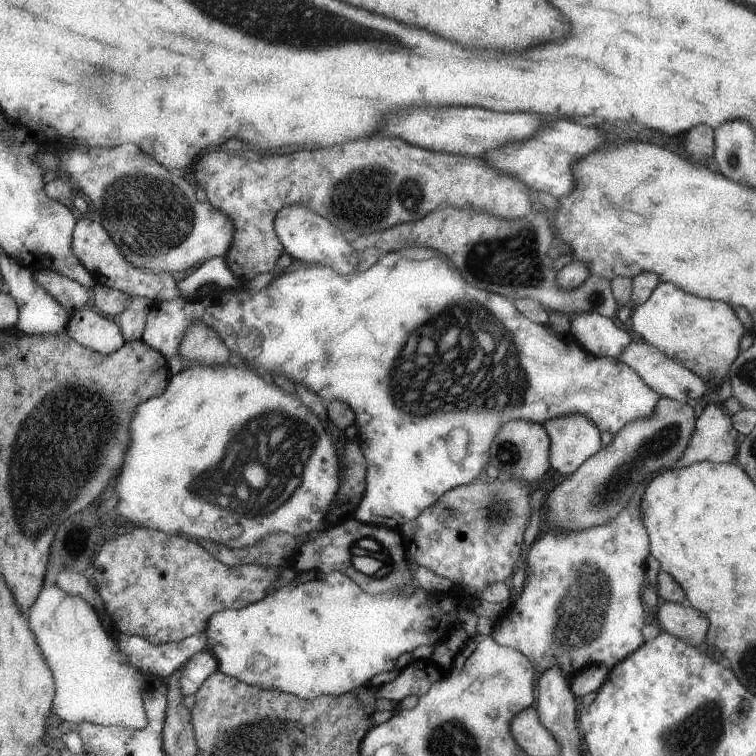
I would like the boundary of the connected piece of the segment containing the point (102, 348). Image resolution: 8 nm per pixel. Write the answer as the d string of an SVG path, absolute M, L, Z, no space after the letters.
M85 308L73 310L66 335L81 346L89 347L102 355L115 352L126 341L114 319L109 320Z

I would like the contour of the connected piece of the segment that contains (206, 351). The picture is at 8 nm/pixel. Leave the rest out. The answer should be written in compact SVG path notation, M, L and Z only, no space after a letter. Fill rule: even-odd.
M201 320L191 322L191 326L185 330L184 337L181 338L178 355L181 358L193 360L194 363L203 366L225 366L229 351L225 348L225 343L219 334L209 328L207 323ZM223 362L223 364L221 364Z

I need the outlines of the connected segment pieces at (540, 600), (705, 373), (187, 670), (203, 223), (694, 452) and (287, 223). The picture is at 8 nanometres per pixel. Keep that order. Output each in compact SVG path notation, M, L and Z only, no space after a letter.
M663 470L649 474L641 486L636 486L629 504L609 522L585 530L551 530L531 544L525 559L525 580L519 580L517 599L511 602L499 620L493 622L490 637L497 644L515 648L524 654L533 663L537 674L555 665L561 668L561 674L569 678L593 666L593 663L611 670L639 648L639 644L643 645L643 636L639 632L645 612L641 604L641 584L645 574L645 558L650 552L639 504L647 483L661 472Z
M659 282L645 302L630 305L625 312L630 316L631 330L639 335L638 338L641 341L646 341L651 346L658 348L659 352L663 352L665 356L669 356L671 360L683 364L687 370L695 373L706 384L708 380L715 380L715 386L720 388L723 380L727 380L729 377L728 367L740 353L739 340L745 330L743 330L741 322L737 320L735 312L727 304L713 302L709 298L699 298L683 292L678 286Z
M203 649L193 653L179 669L179 690L184 697L193 695L209 674L217 670L217 659L211 652Z
M125 144L111 150L73 145L69 149L61 149L58 160L59 167L68 173L79 192L83 192L93 204L93 214L97 212L97 216L101 218L101 226L111 242L135 268L153 274L177 274L197 262L205 262L215 256L223 257L227 252L236 225L223 212L211 208L209 202L197 202L195 190L179 174L169 174L151 156L143 154L135 144Z
M708 402L701 414L696 418L695 429L692 437L689 438L687 448L681 455L679 460L675 461L673 466L664 468L664 470L671 470L671 468L681 468L689 466L697 461L708 460L711 463L729 463L731 458L736 454L735 436L737 432L733 428L730 416L725 413L722 402Z
M290 204L284 206L276 214L276 222L273 228L277 238L280 238L282 252L289 254L295 260L307 262L307 264L319 264L337 272L337 274L351 274L357 269L360 252L355 252L350 242L345 242L344 234L329 220L321 218L313 210L307 210L303 206Z

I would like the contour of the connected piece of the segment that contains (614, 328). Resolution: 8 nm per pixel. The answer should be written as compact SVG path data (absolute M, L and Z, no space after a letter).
M595 312L572 316L569 332L593 356L619 359L619 350L631 341L629 334L619 328L616 318L607 318Z

